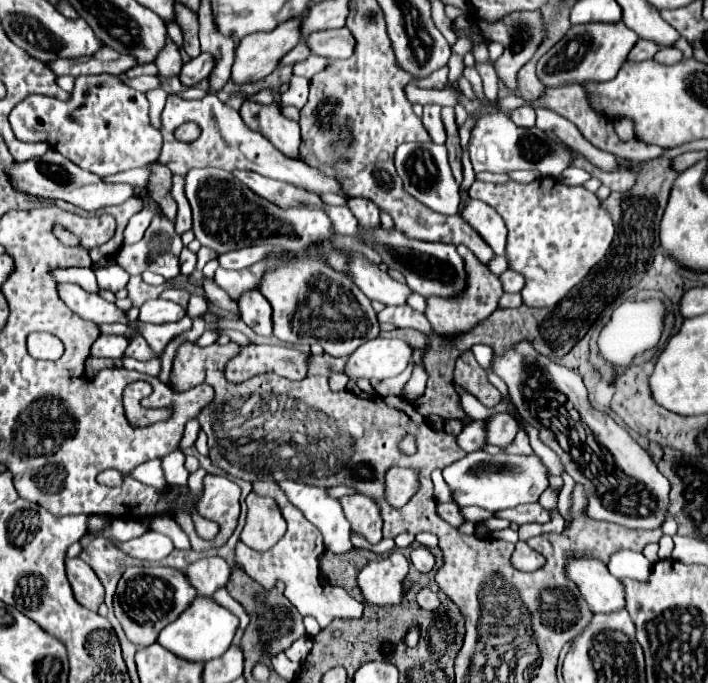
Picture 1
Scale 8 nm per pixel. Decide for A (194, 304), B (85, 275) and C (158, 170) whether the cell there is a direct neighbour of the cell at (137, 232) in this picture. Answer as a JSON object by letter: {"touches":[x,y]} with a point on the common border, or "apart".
{"A":"apart","B":"apart","C":{"touches":[156,202]}}

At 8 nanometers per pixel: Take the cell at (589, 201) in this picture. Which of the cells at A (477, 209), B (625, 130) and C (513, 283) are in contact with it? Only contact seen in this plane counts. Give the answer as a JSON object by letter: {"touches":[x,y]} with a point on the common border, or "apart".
{"A":{"touches":[499,215]},"B":"apart","C":{"touches":[522,274]}}

